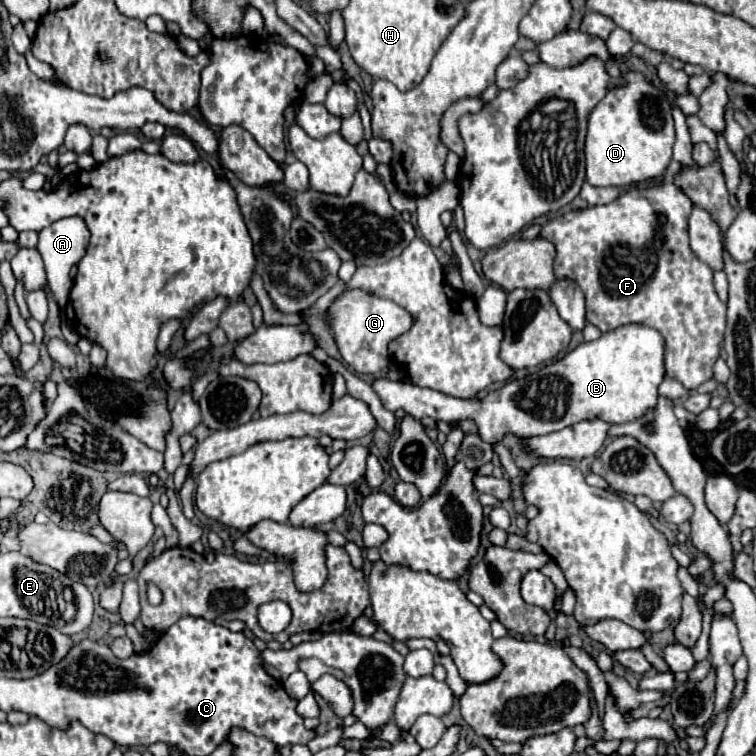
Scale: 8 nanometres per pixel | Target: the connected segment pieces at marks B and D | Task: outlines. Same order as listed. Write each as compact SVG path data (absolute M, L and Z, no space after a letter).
M625 324L601 334L593 342L581 342L561 360L531 376L509 380L483 400L461 400L431 388L419 388L411 382L391 382L387 378L375 380L373 388L387 410L395 412L403 408L415 420L425 416L443 422L471 420L477 424L477 434L493 446L507 434L541 436L583 420L599 418L607 424L631 422L631 418L639 418L643 410L655 406L657 388L663 378L663 336L643 324Z
M641 74L623 76L623 88L609 90L589 116L585 156L587 182L591 186L629 186L653 176L661 176L675 144L671 98L663 88L653 86Z

